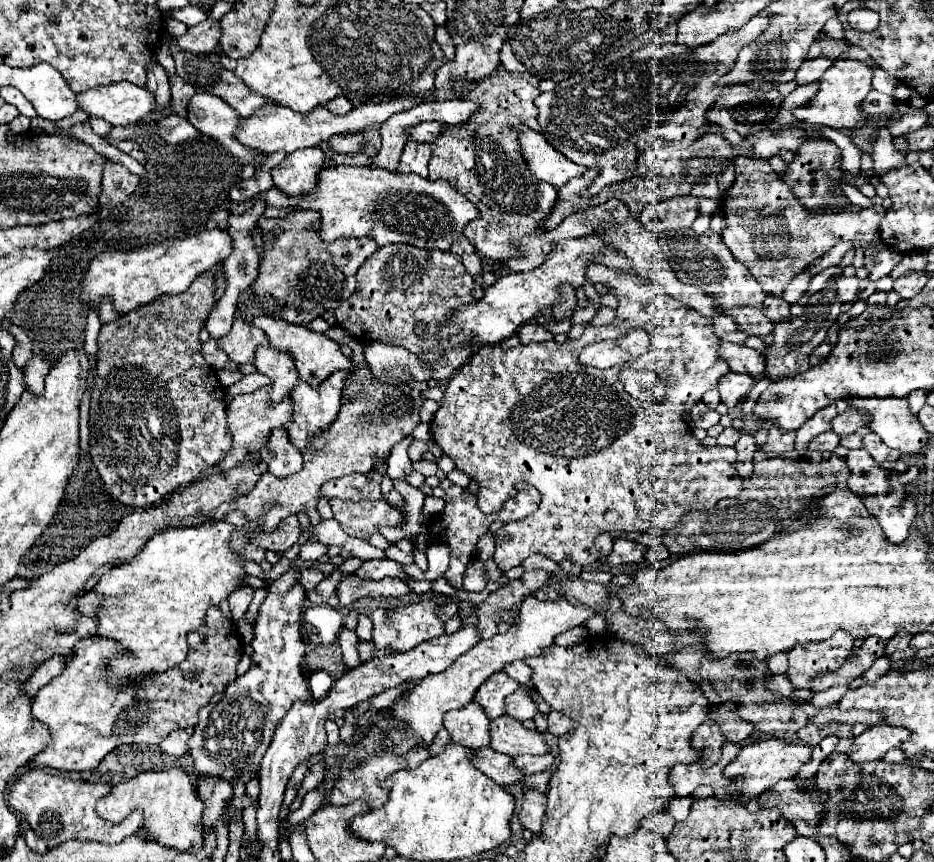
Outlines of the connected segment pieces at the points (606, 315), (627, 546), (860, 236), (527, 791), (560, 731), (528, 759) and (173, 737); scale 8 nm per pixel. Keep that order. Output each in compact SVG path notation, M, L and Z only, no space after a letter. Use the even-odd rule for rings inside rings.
M600 306L592 322L598 324L598 326L602 326L602 324L610 324L612 318L614 318L614 310L612 308L606 308L606 306Z
M616 538L614 540L614 548L612 548L610 556L608 556L608 562L612 566L616 566L616 564L630 564L630 562L638 564L642 560L642 556L644 556L644 548L646 546L634 542L630 538Z
M738 160L736 164L736 180L732 184L732 188L726 192L728 196L728 206L730 200L740 200L740 204L734 204L736 210L728 212L728 226L722 230L722 240L724 244L730 248L732 256L742 262L750 274L762 284L764 294L772 294L772 296L782 296L782 292L786 290L786 284L800 272L804 272L814 260L822 258L834 244L842 242L842 240L850 240L856 244L864 244L864 242L874 242L878 240L878 224L884 216L884 208L882 206L856 206L852 202L844 202L844 204L830 204L830 210L826 210L824 206L816 206L816 208L808 208L804 206L788 188L788 184L770 168L770 164L742 164Z
M524 788L524 804L519 813L521 825L533 833L540 833L544 818L546 796L538 788Z
M550 710L550 714L548 714L548 732L550 734L560 736L570 731L571 728L572 720L568 716L562 712Z
M542 754L542 756L516 756L512 758L512 766L526 772L526 774L534 774L534 772L542 772L548 766L552 766L554 756L552 754Z
M188 726L188 728L180 728L180 730L174 730L170 732L164 740L162 740L162 750L170 756L184 756L188 752L188 738L194 734L194 728Z

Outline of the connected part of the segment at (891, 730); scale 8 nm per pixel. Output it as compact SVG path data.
M876 724L868 732L854 738L854 744L846 752L846 756L858 764L870 762L870 760L880 760L890 748L896 748L898 744L906 742L908 736L910 736L910 732L906 728Z

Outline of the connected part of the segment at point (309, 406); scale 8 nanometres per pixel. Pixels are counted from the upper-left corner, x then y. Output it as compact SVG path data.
M334 372L318 388L312 388L310 384L306 384L302 380L292 388L290 400L292 400L294 412L292 412L292 422L286 428L286 432L288 432L290 440L292 440L292 444L298 446L302 452L306 452L306 448L310 444L310 436L314 432L320 432L322 428L326 428L326 424L332 424L334 418L338 416L338 412L340 412L340 396L342 396L342 386L344 386L346 376L348 376L346 372Z

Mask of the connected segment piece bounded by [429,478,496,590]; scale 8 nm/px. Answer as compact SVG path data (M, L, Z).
M448 478L440 480L440 488L446 492L446 498L444 498L446 506L444 506L442 514L439 514L434 522L432 519L431 525L429 526L431 530L429 532L432 534L432 537L434 536L434 542L438 542L442 538L448 544L448 548L450 548L450 566L442 574L442 578L446 578L452 588L462 590L462 578L464 578L464 572L466 572L468 562L474 560L476 542L478 542L478 538L482 534L488 532L490 524L496 522L496 514L484 514L478 508L478 498L474 494L470 494L466 488L452 484Z

